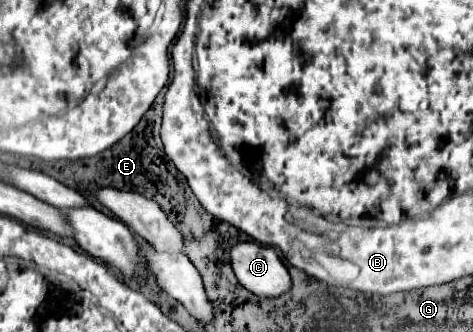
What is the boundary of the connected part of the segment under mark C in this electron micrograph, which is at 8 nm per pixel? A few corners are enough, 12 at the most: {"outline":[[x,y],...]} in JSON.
{"outline":[[239,243],[231,265],[259,297],[281,297],[291,277],[273,247]]}

